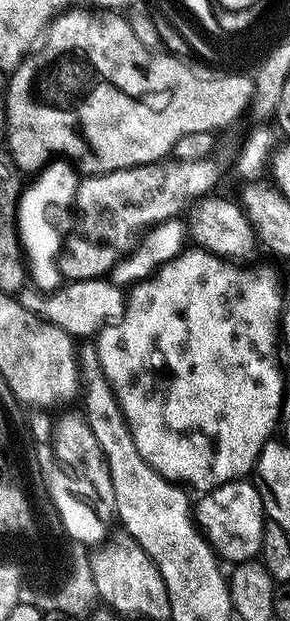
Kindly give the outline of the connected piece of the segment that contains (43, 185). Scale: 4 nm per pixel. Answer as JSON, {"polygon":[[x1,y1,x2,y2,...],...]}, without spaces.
{"polygon":[[61,157,51,160,46,167,36,174,36,179,32,185,24,188,19,196,18,205,18,231,19,239,22,241,24,256,29,264,35,253,43,253,43,227,53,227,55,229,55,239,51,243,51,253,49,257,60,260,63,249,57,246,57,239,66,240,66,236,75,223,74,207,77,200,78,185,80,176,78,170,70,160]]}

